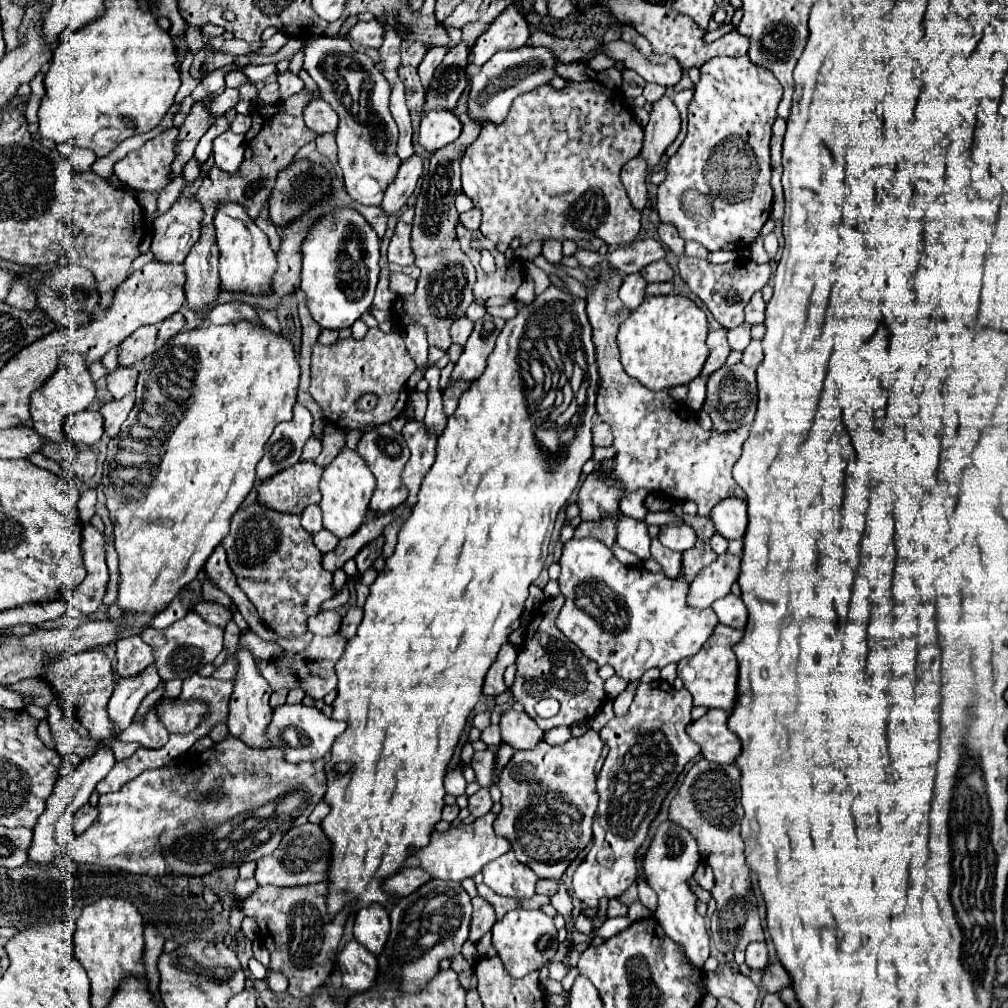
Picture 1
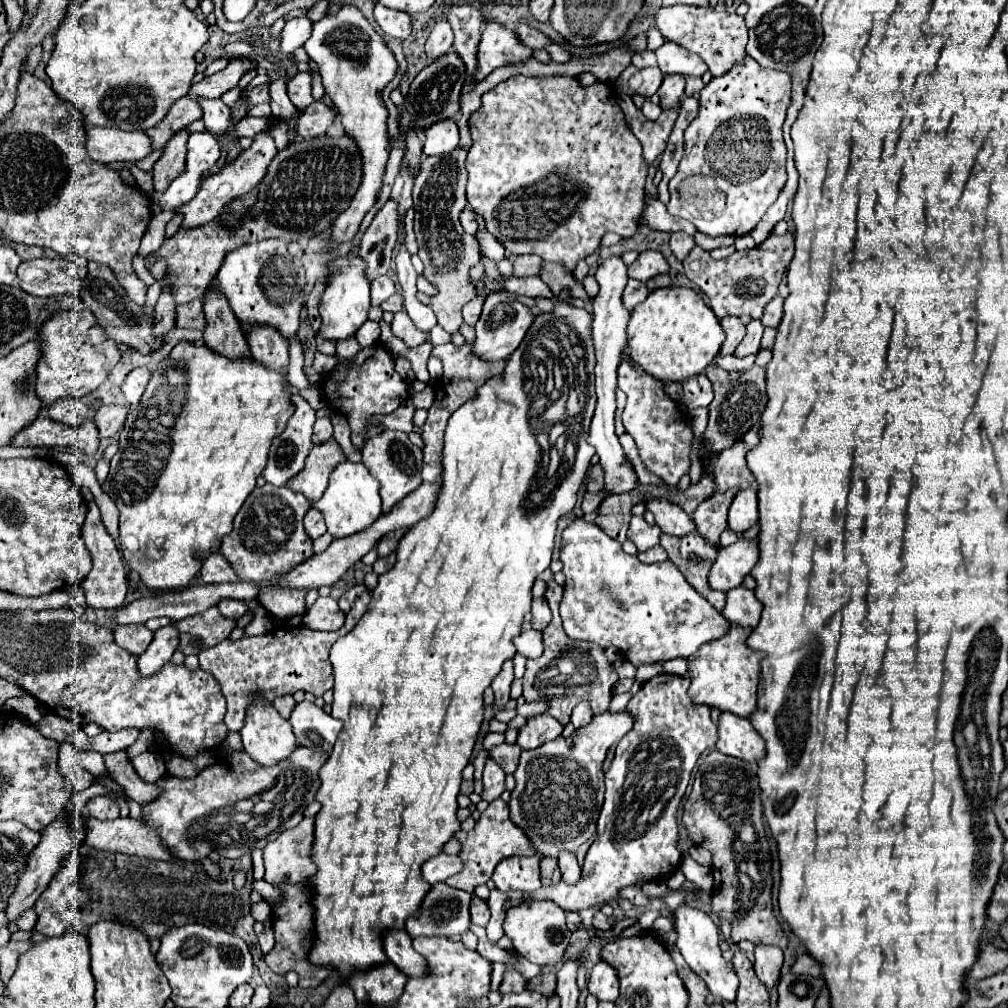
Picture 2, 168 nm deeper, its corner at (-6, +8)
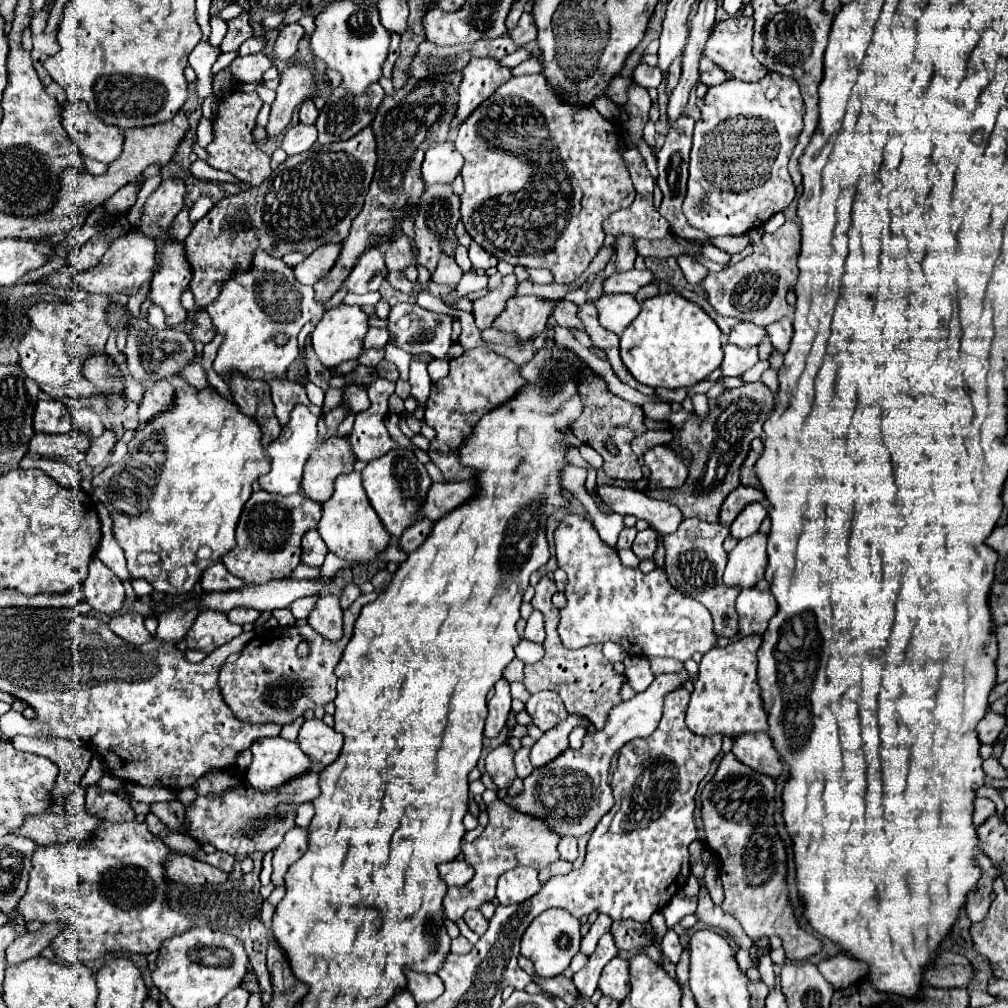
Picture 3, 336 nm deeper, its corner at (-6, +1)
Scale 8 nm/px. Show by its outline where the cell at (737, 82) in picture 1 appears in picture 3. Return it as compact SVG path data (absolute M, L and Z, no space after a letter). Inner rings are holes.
M773 72L759 82L725 80L707 90L701 112L701 120L697 120L693 132L687 196L683 200L687 222L707 236L745 234L763 226L795 198L787 162L803 128L799 86L795 80ZM739 116L755 120L761 126L721 126Z

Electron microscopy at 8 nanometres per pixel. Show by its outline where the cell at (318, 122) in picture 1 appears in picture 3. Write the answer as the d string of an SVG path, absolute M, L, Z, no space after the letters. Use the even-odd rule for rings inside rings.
M295 124L291 130L287 130L281 148L287 152L287 156L295 156L309 150L315 142L317 142L317 128L313 124Z

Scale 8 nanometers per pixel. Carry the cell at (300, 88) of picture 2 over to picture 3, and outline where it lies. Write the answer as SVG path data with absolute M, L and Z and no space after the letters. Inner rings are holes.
M307 100L307 102L301 104L301 108L299 108L299 120L301 120L301 122L305 122L305 124L315 124L317 116L319 116L319 112L317 112L313 100Z

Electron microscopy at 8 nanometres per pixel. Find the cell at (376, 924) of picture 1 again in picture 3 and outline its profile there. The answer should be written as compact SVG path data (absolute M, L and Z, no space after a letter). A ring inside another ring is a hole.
M405 968L407 976L407 990L413 994L417 1002L431 1002L443 992L443 982L437 974L419 974L411 968Z

